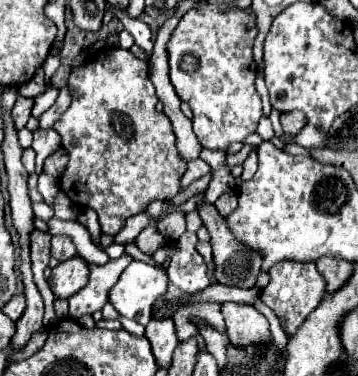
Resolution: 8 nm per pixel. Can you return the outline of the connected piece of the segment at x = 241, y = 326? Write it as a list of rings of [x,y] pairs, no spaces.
[[[221,304],[221,314],[227,324],[229,340],[241,348],[247,344],[259,344],[271,338],[267,318],[251,304]]]

